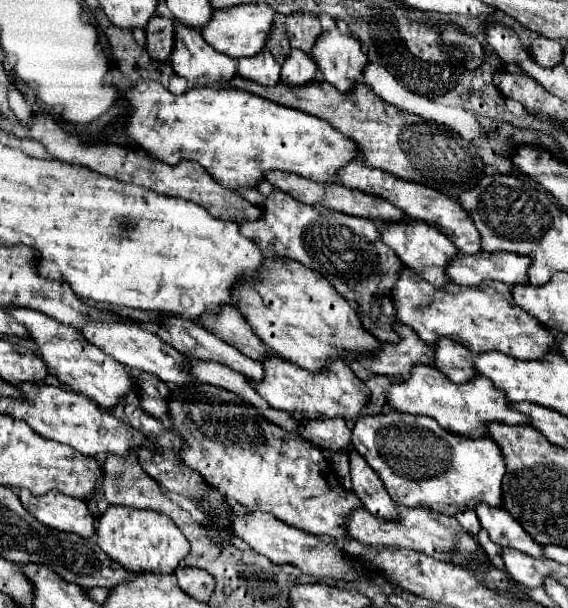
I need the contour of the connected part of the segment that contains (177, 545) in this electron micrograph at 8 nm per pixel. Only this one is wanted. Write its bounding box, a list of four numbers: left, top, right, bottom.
[97,505,189,575]

